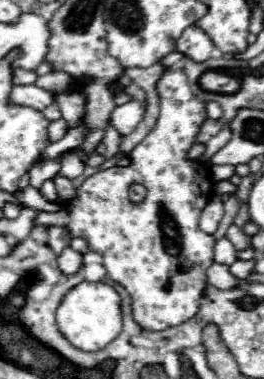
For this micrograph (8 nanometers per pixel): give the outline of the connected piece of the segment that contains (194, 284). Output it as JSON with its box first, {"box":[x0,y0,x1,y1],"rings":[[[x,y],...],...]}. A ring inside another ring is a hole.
{"box":[35,68,217,332],"rings":[[[165,68],[163,76],[161,76],[159,82],[157,82],[157,92],[159,92],[159,98],[161,98],[161,114],[159,114],[159,120],[157,120],[155,128],[143,138],[143,142],[139,142],[139,144],[131,150],[131,154],[129,154],[129,156],[131,156],[131,164],[129,164],[127,168],[113,166],[113,168],[95,172],[93,176],[89,176],[89,178],[77,188],[77,196],[75,196],[75,198],[63,202],[65,210],[59,210],[59,212],[39,212],[39,214],[35,216],[35,224],[39,224],[39,226],[45,226],[45,228],[49,228],[49,226],[61,226],[61,228],[67,228],[67,230],[69,230],[71,238],[83,238],[83,240],[87,240],[89,250],[103,256],[103,266],[105,266],[105,270],[107,270],[107,276],[109,276],[113,282],[121,284],[121,286],[129,292],[135,322],[137,322],[141,328],[145,328],[145,330],[155,330],[155,332],[165,330],[165,328],[179,326],[179,324],[183,324],[185,320],[189,320],[189,318],[193,318],[193,316],[197,314],[199,302],[201,302],[201,296],[203,296],[203,290],[205,290],[205,286],[207,286],[207,274],[205,274],[205,272],[207,272],[207,268],[213,264],[213,246],[215,246],[215,242],[217,242],[215,236],[211,236],[211,234],[207,234],[207,232],[203,232],[203,230],[199,228],[199,216],[201,216],[205,204],[209,202],[209,198],[213,196],[213,180],[211,180],[211,176],[209,176],[209,168],[207,168],[205,164],[201,164],[201,162],[187,160],[187,152],[189,152],[189,148],[195,144],[197,132],[199,132],[201,124],[203,124],[205,118],[207,118],[207,114],[205,114],[205,104],[203,104],[199,98],[193,96],[191,86],[189,86],[189,80],[187,80],[187,76],[185,76],[183,70]],[[135,182],[139,182],[139,184],[143,184],[143,186],[147,188],[147,196],[145,196],[145,200],[143,200],[141,204],[133,204],[133,202],[129,200],[129,196],[127,196],[127,194],[129,194],[129,186],[135,184]]]}

